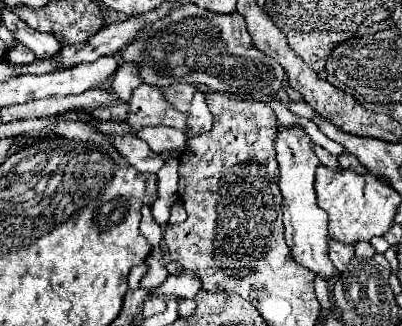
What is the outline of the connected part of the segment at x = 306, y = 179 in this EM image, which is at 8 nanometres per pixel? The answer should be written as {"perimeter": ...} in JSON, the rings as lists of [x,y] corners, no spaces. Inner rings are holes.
{"perimeter":[[[283,127],[275,139],[277,149],[277,163],[279,163],[279,189],[283,195],[281,211],[283,211],[283,225],[285,225],[285,241],[291,249],[291,257],[311,273],[323,279],[331,279],[337,275],[335,265],[329,259],[329,245],[327,245],[327,213],[317,207],[315,201],[315,169],[319,165],[317,155],[313,153],[313,141],[301,127]]]}

